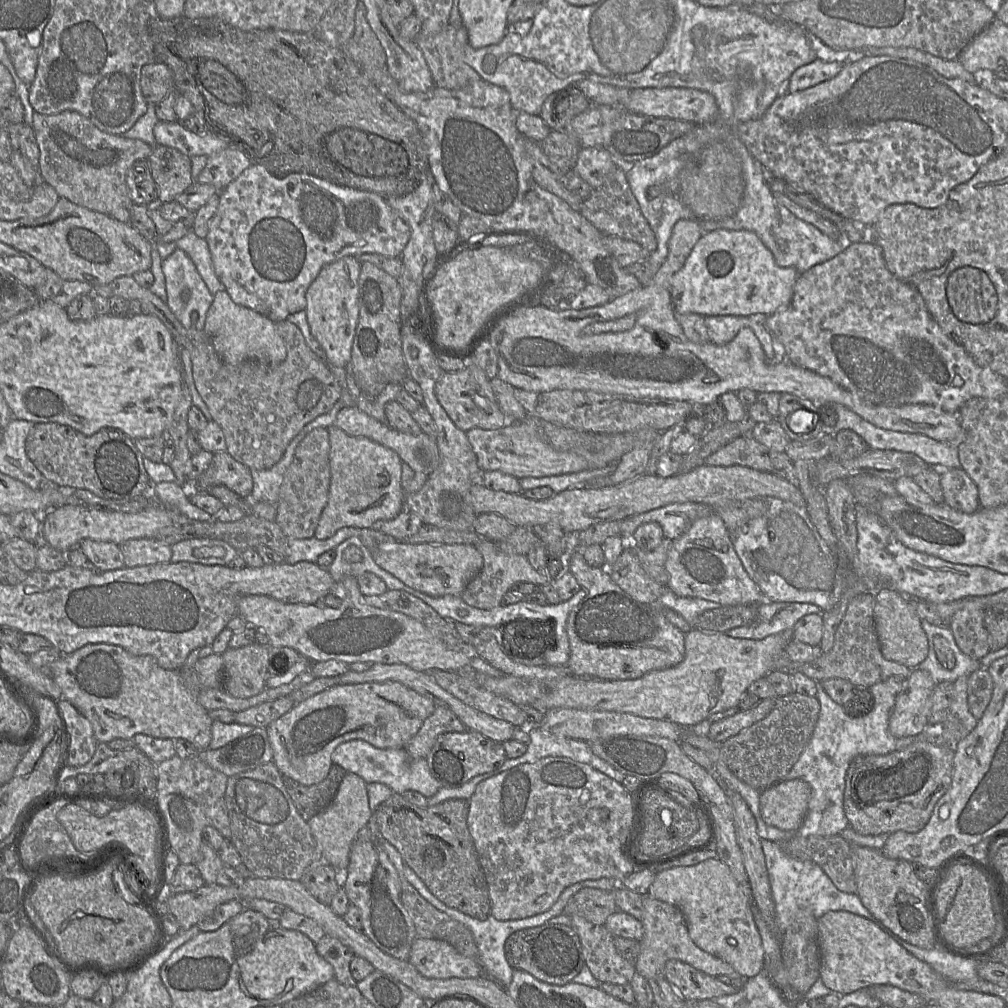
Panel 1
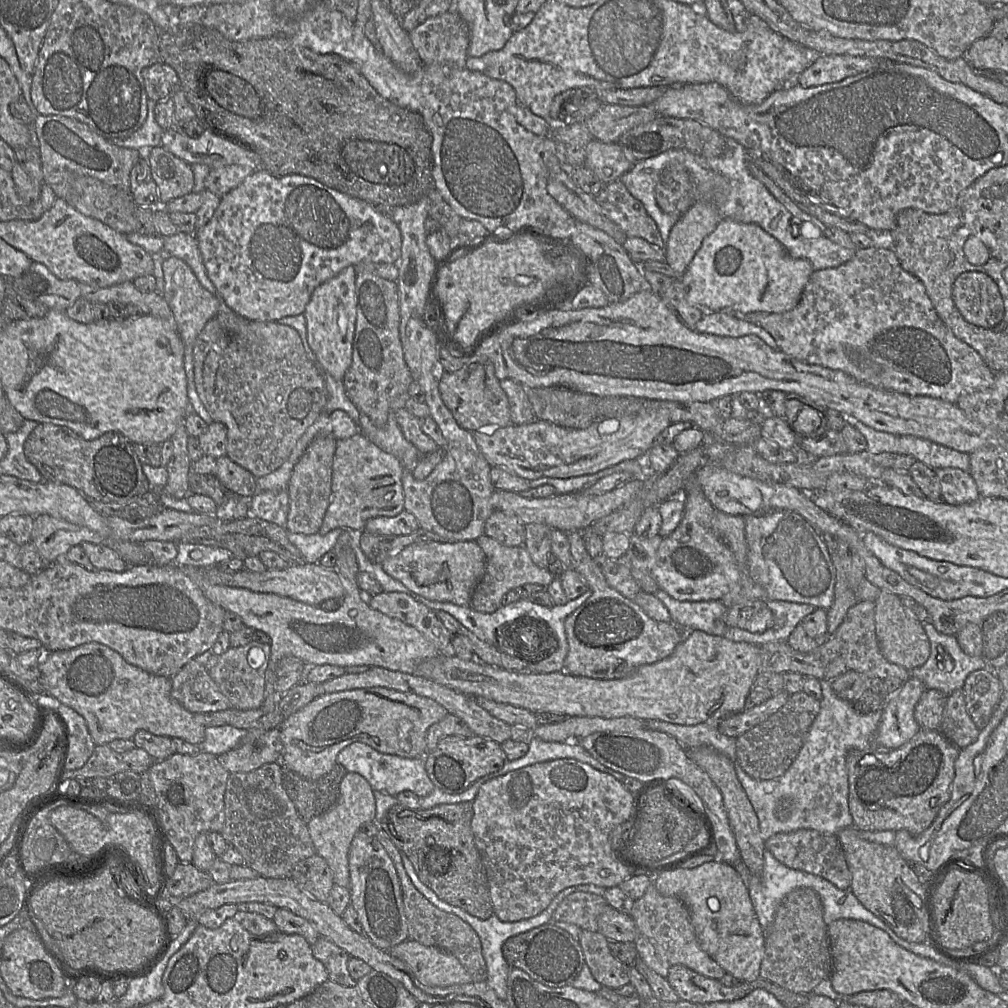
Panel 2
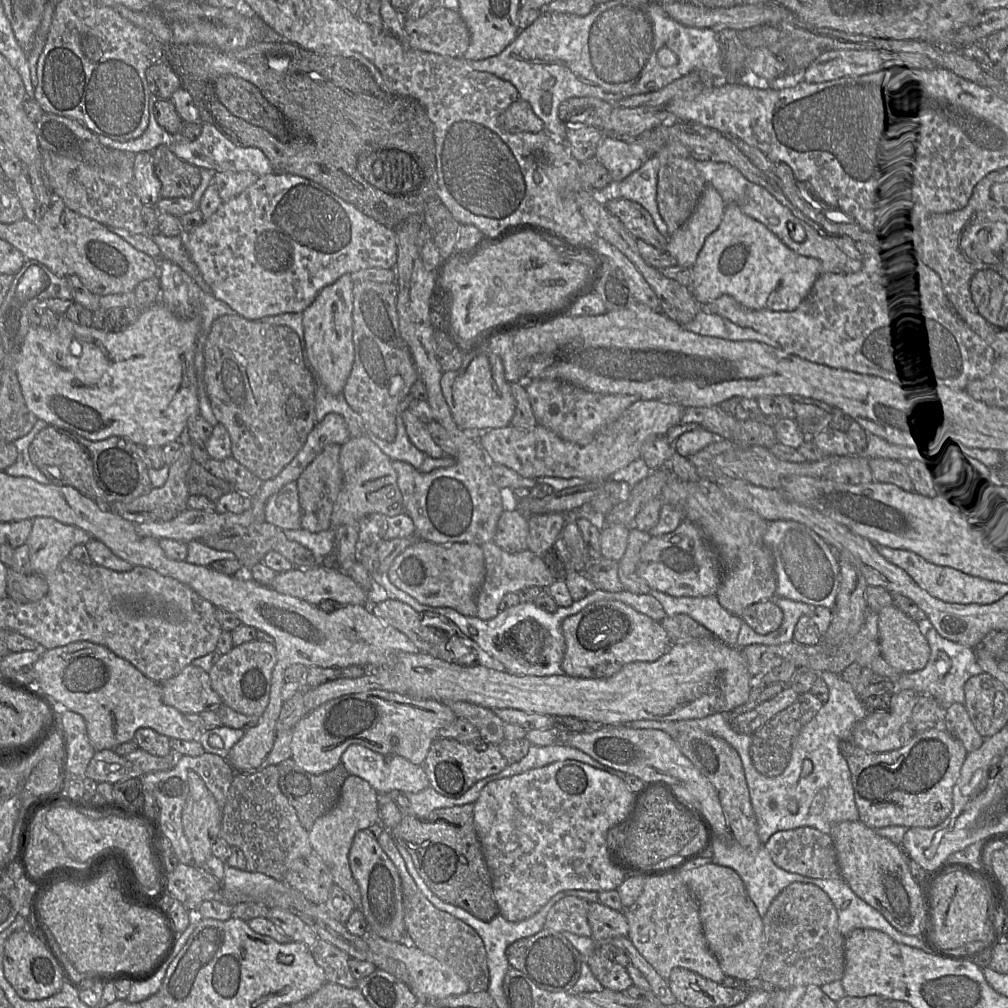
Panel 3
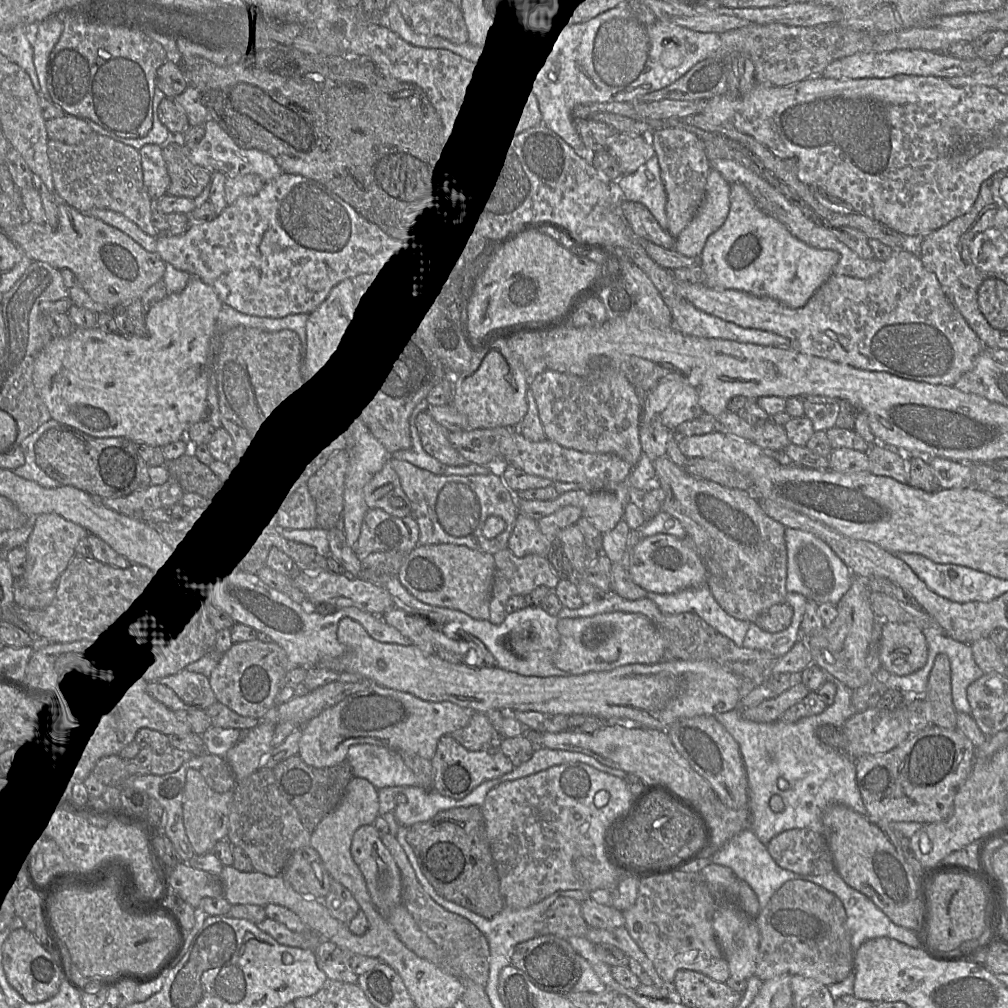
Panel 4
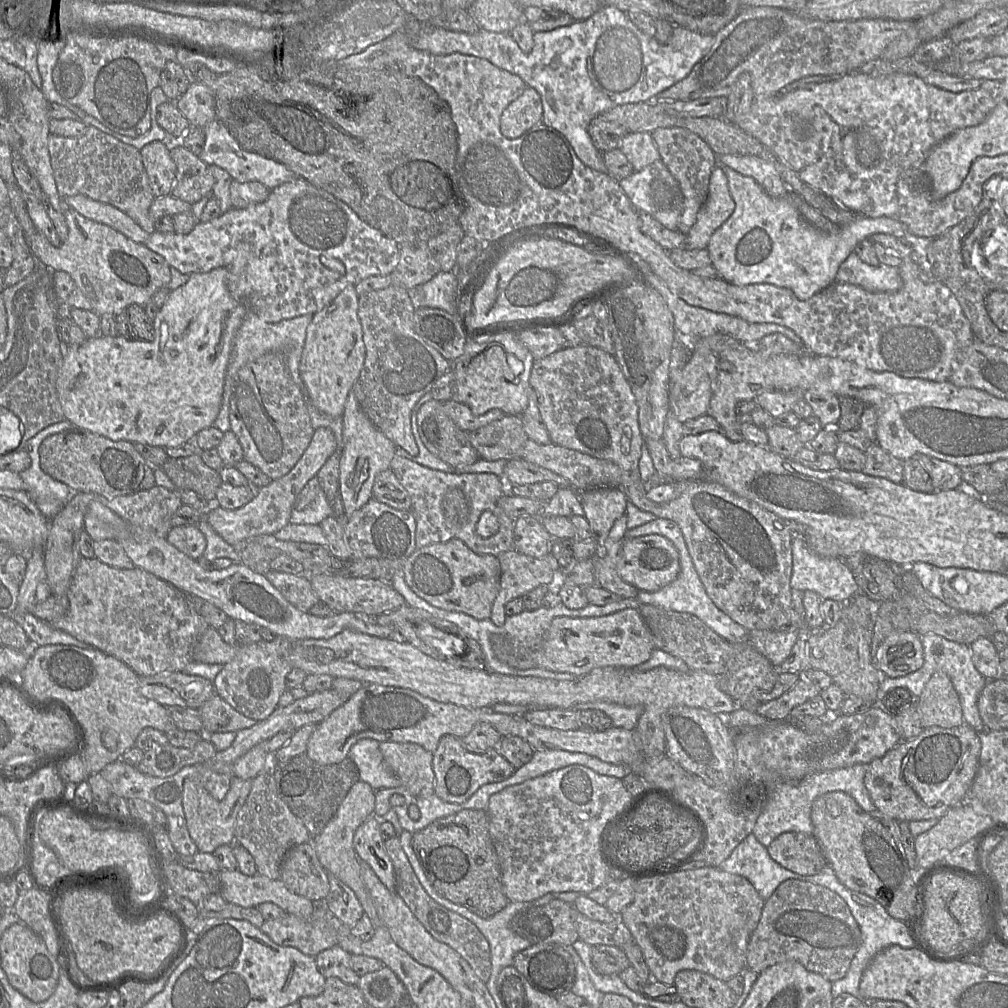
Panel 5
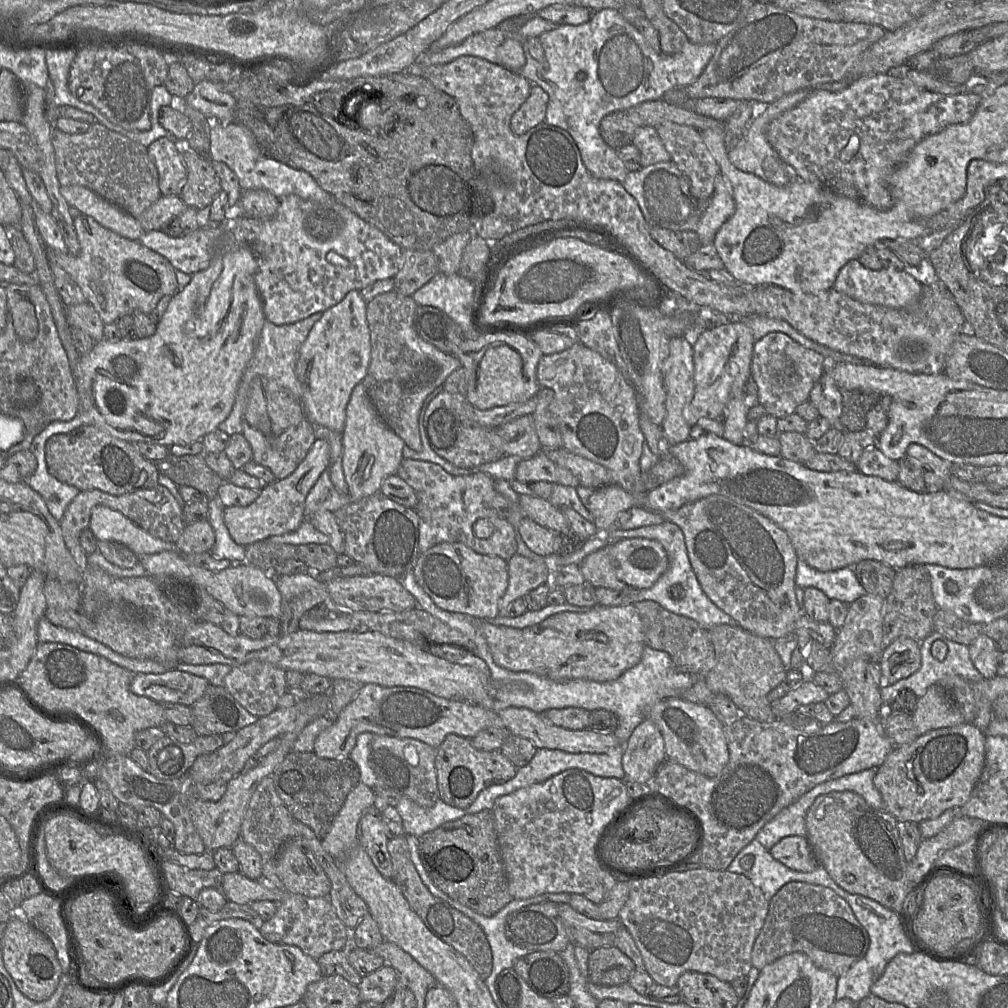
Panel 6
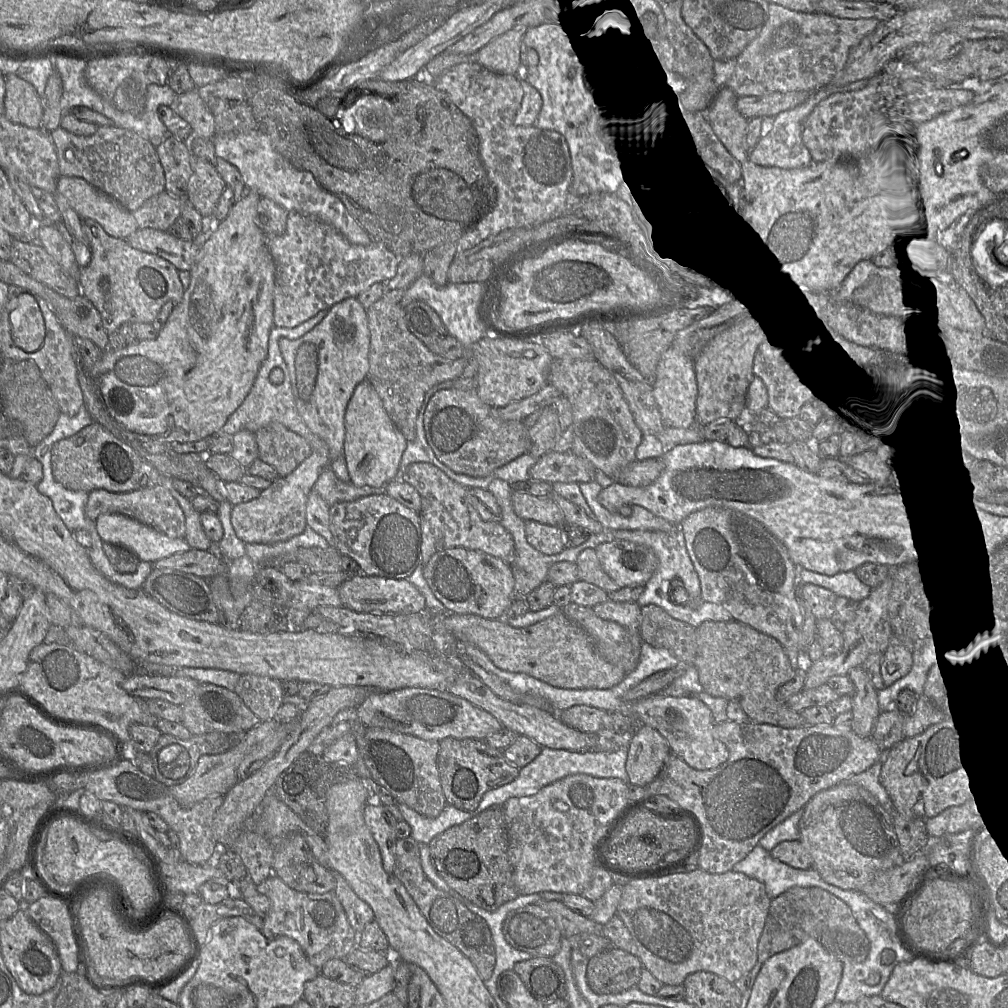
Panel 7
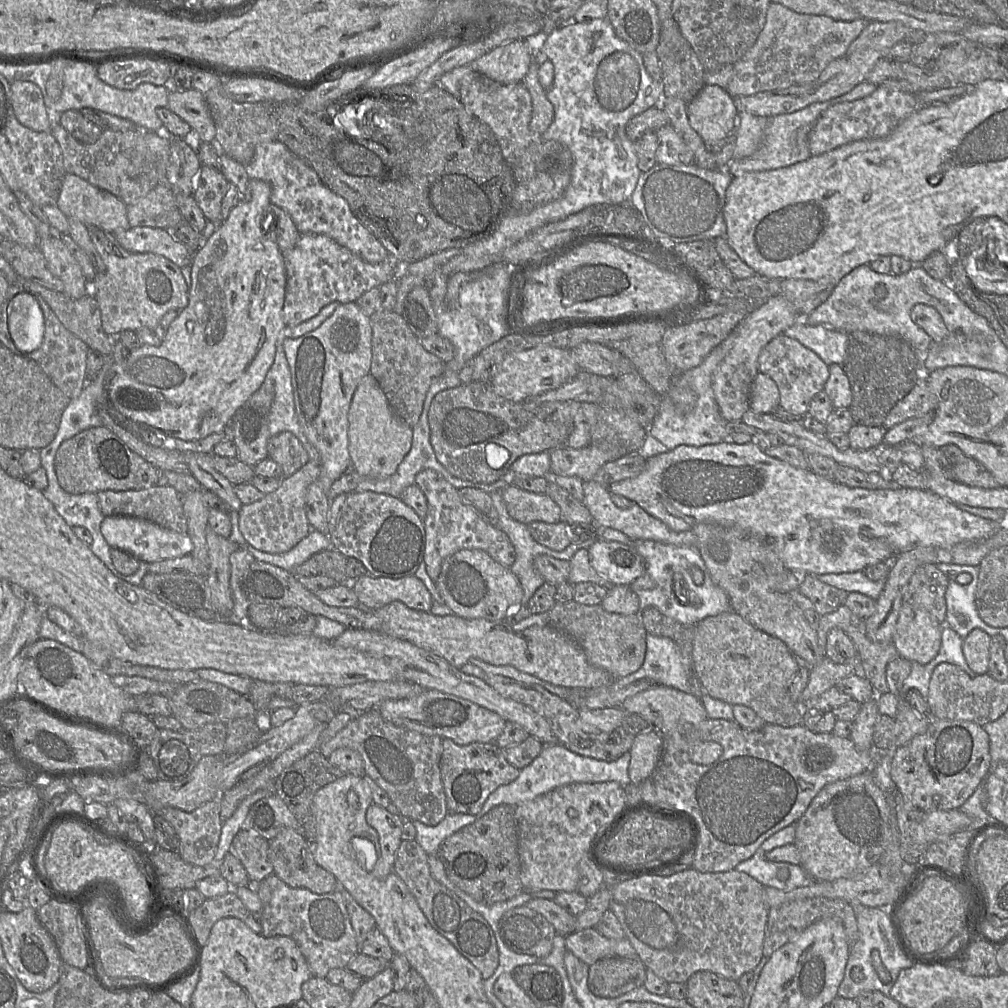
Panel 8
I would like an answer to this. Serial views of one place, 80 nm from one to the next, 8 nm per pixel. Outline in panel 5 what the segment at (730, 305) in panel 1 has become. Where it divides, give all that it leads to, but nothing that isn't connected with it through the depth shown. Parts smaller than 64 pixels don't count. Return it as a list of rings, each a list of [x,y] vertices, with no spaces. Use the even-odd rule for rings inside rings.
[[[718,162],[718,166],[723,169],[725,172],[727,179],[728,179],[728,185],[730,194],[735,202],[735,209],[732,215],[726,220],[724,224],[722,224],[721,227],[719,227],[711,236],[710,241],[707,246],[707,250],[709,252],[709,256],[711,259],[711,265],[714,266],[719,274],[719,277],[723,280],[725,280],[728,283],[734,284],[734,285],[750,285],[750,284],[759,284],[759,283],[769,283],[773,284],[779,287],[788,288],[793,291],[793,293],[796,295],[796,297],[800,300],[808,300],[811,297],[813,297],[815,294],[819,293],[823,289],[827,288],[831,284],[833,284],[836,281],[836,275],[838,272],[838,269],[840,265],[847,259],[847,257],[854,252],[855,247],[858,243],[860,243],[864,239],[870,239],[872,235],[876,233],[887,233],[894,236],[905,236],[908,232],[905,227],[905,225],[900,222],[899,220],[891,217],[867,217],[867,216],[857,216],[852,222],[846,224],[846,225],[839,225],[841,226],[838,231],[834,233],[828,233],[826,231],[822,231],[818,228],[816,228],[814,225],[809,223],[807,220],[805,220],[800,212],[798,211],[797,207],[794,205],[794,203],[790,199],[786,198],[775,198],[770,195],[768,195],[762,187],[751,177],[742,175],[732,168],[721,164]]]

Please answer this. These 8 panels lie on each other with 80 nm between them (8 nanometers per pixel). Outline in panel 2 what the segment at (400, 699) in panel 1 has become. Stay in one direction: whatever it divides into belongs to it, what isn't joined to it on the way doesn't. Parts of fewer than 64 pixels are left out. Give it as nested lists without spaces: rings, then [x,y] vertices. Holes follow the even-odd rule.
[[[384,687],[347,690],[316,697],[279,726],[283,751],[280,763],[300,776],[315,780],[337,763],[338,753],[354,742],[362,742],[384,754],[425,758],[429,728],[448,711],[436,701]]]

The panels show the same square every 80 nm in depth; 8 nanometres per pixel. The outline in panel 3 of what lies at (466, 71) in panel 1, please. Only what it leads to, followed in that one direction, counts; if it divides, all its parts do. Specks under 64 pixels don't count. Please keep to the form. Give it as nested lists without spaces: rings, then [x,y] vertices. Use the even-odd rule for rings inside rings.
[[[438,6],[425,16],[405,20],[409,45],[415,50],[461,58],[471,35],[458,11]]]

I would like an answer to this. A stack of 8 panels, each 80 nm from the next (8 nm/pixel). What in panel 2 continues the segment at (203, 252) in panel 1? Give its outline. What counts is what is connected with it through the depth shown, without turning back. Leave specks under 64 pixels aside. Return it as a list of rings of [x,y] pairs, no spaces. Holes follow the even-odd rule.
[[[178,232],[169,237],[163,237],[163,249],[185,262],[193,271],[201,285],[212,295],[219,297],[218,292],[208,277],[198,241],[194,235]]]

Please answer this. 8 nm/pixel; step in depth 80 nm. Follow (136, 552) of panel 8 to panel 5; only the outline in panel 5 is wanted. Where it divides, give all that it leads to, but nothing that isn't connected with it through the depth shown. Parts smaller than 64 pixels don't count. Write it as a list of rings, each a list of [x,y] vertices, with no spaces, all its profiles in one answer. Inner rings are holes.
[[[92,501],[89,504],[84,530],[94,541],[124,539],[130,536],[128,522],[98,501]]]

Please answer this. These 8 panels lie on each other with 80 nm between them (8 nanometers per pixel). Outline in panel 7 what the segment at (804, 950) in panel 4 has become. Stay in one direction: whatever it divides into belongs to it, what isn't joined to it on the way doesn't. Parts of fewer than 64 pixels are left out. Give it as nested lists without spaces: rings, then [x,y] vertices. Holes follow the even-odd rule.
[[[796,886],[771,900],[757,945],[757,962],[763,964],[773,955],[788,950],[807,939],[817,940],[843,964],[862,962],[870,951],[870,942],[866,933],[844,901],[818,887]]]

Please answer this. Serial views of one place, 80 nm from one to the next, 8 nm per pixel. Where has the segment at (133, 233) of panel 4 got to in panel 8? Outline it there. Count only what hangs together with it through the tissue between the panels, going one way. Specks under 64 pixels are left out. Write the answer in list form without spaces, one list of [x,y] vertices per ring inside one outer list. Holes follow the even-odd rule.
[[[65,174],[57,206],[67,218],[74,218],[84,225],[96,226],[109,233],[130,228],[126,215],[127,207],[119,198],[74,174]]]

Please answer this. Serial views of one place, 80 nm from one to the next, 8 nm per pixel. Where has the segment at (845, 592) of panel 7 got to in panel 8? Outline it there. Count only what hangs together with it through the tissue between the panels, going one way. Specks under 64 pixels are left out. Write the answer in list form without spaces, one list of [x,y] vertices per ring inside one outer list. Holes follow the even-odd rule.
[[[862,572],[822,574],[815,576],[817,580],[845,591],[848,595],[859,593],[877,600],[881,595],[886,579],[873,582]]]

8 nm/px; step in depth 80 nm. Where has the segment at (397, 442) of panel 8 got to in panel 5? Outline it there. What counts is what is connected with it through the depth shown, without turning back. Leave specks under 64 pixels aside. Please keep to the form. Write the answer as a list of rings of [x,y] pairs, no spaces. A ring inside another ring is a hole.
[[[350,389],[343,413],[343,447],[340,458],[339,484],[344,514],[351,514],[372,499],[372,488],[378,473],[390,468],[396,445],[377,429],[361,409]]]

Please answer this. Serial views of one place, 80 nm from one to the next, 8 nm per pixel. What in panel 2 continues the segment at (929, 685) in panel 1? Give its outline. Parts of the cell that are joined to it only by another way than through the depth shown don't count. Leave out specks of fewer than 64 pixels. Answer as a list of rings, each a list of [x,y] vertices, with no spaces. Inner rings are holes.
[[[915,677],[903,682],[901,688],[889,697],[874,734],[874,745],[885,750],[898,749],[921,730],[914,716],[914,709],[926,690]]]

